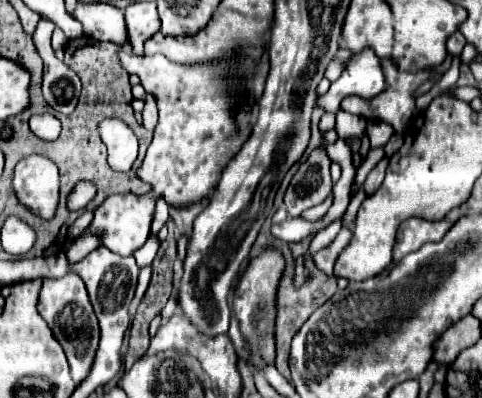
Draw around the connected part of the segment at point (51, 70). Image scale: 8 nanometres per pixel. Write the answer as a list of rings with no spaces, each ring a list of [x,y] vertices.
[[[42,18],[32,34],[38,54],[44,62],[42,96],[56,112],[72,114],[80,96],[80,78],[62,60],[54,56],[54,50],[50,46],[50,36],[54,28],[54,22]]]

